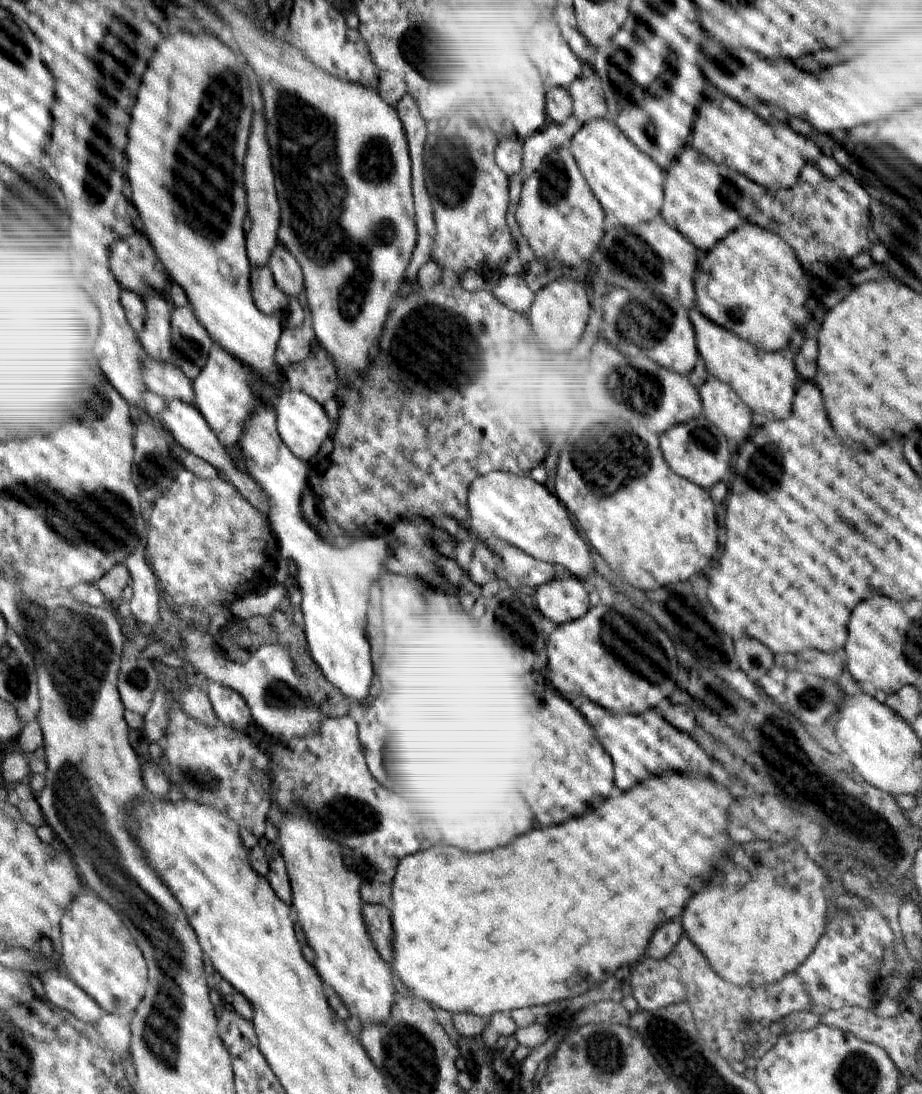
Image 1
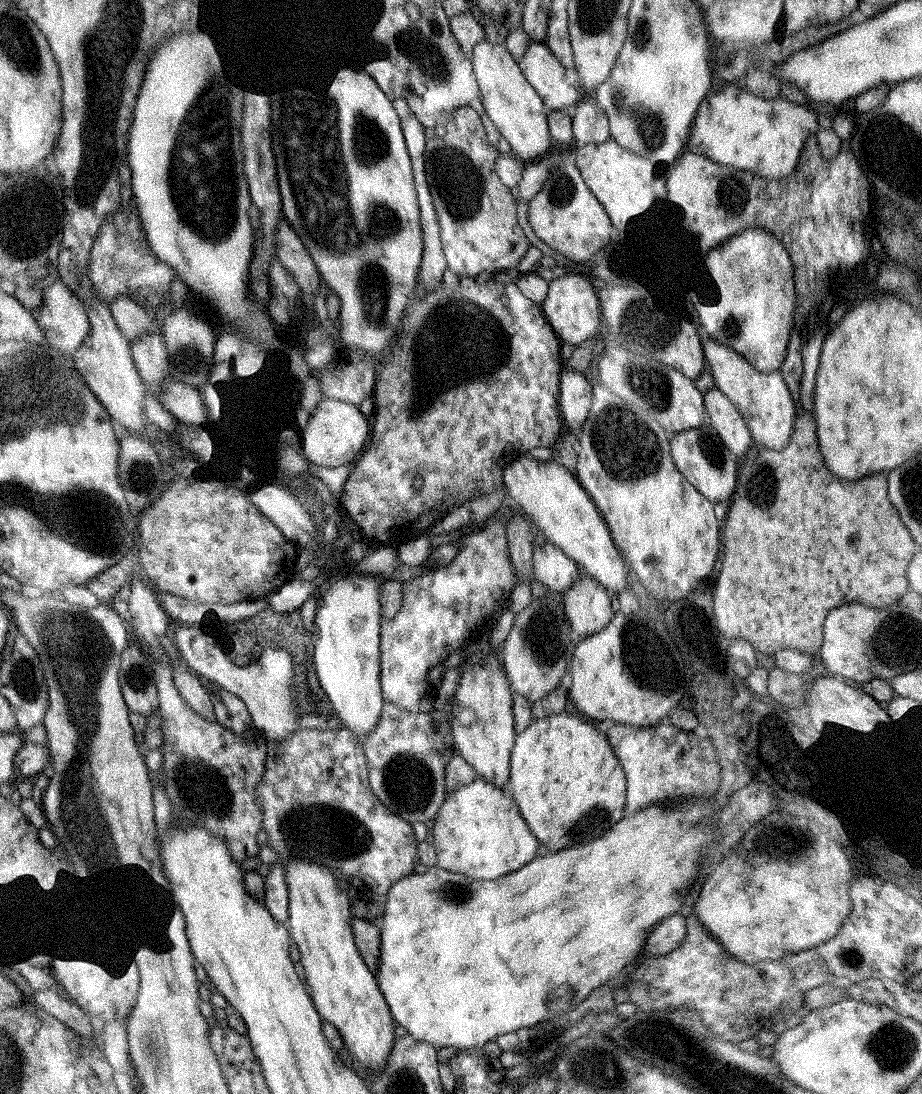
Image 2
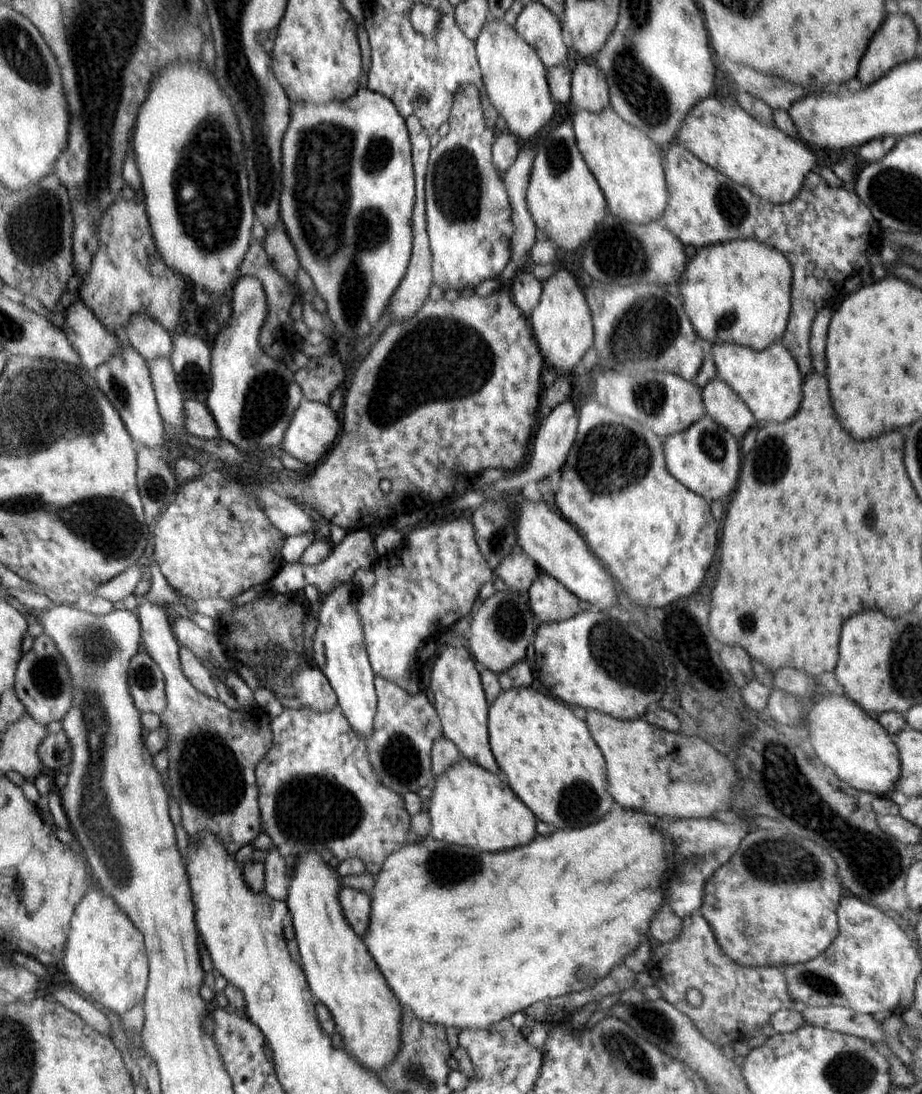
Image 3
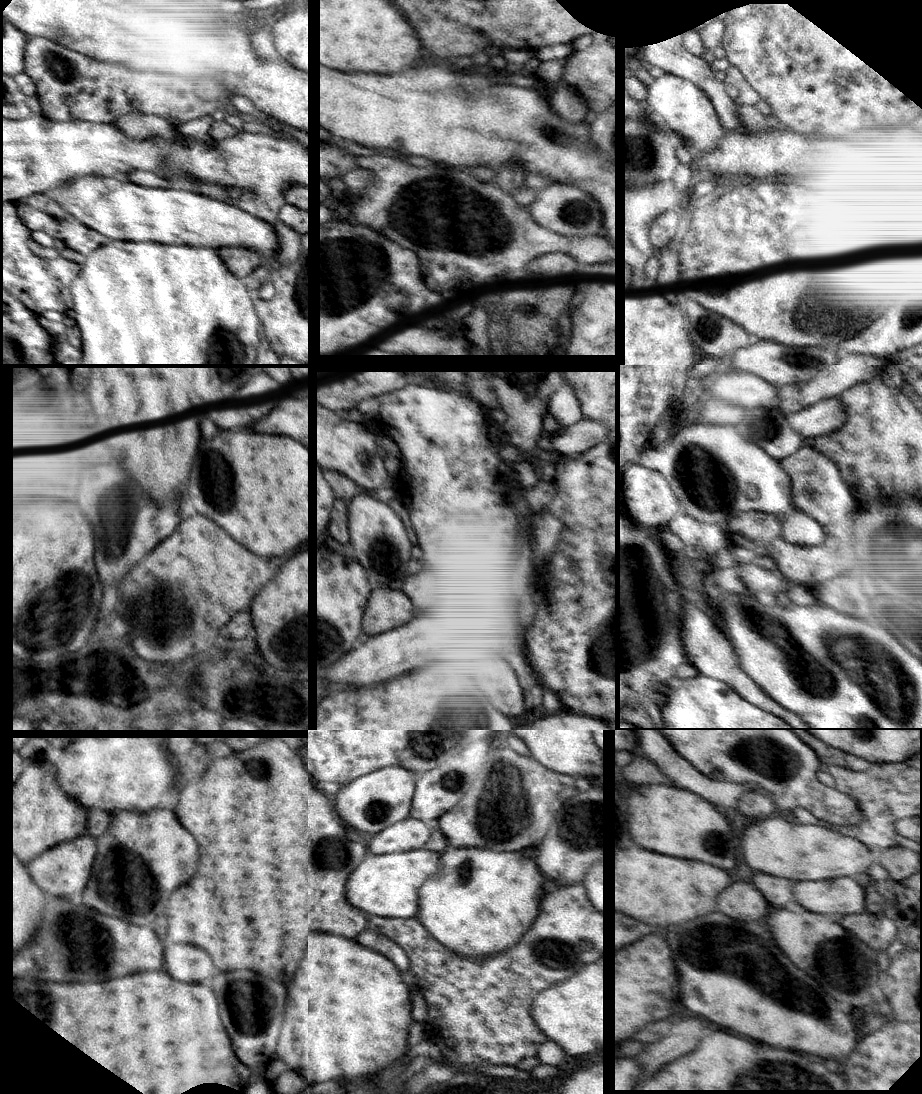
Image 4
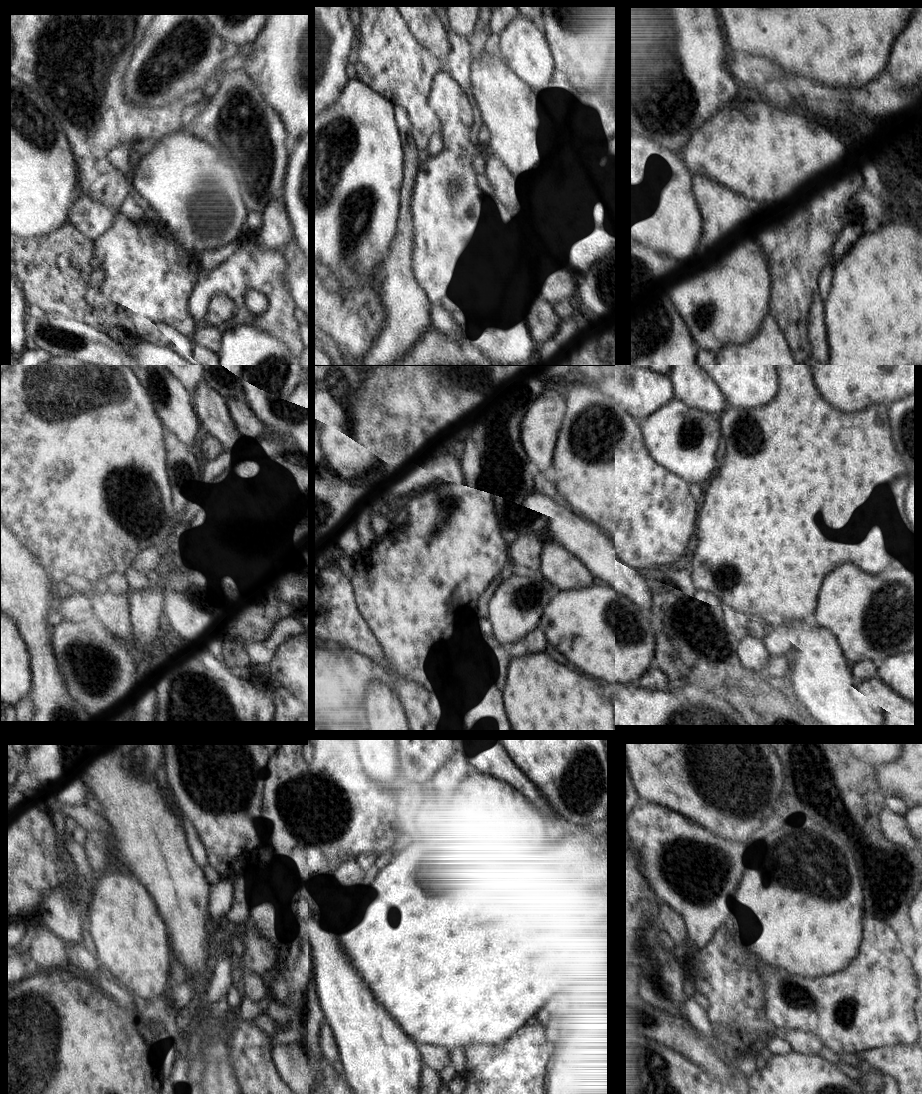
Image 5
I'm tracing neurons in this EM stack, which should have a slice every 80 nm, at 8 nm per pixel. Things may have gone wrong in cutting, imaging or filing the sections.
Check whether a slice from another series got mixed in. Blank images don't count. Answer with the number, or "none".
none

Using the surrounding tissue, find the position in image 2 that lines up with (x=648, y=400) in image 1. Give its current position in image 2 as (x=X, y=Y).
(x=655, y=394)

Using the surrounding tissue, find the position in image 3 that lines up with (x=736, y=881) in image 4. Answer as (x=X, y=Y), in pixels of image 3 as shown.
(x=578, y=108)

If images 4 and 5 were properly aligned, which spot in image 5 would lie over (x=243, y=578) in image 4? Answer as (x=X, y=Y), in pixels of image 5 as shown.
(x=619, y=702)

